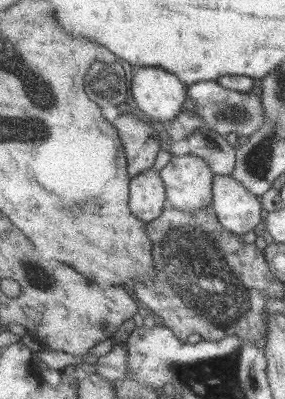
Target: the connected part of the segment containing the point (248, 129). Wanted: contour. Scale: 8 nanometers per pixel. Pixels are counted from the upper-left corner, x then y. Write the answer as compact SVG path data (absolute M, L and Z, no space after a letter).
M215 80L197 81L186 86L186 94L194 104L194 109L201 116L205 127L215 133L229 135L235 132L237 135L249 137L255 129L255 123L261 121L261 104L259 96L254 93L241 93L221 87Z

